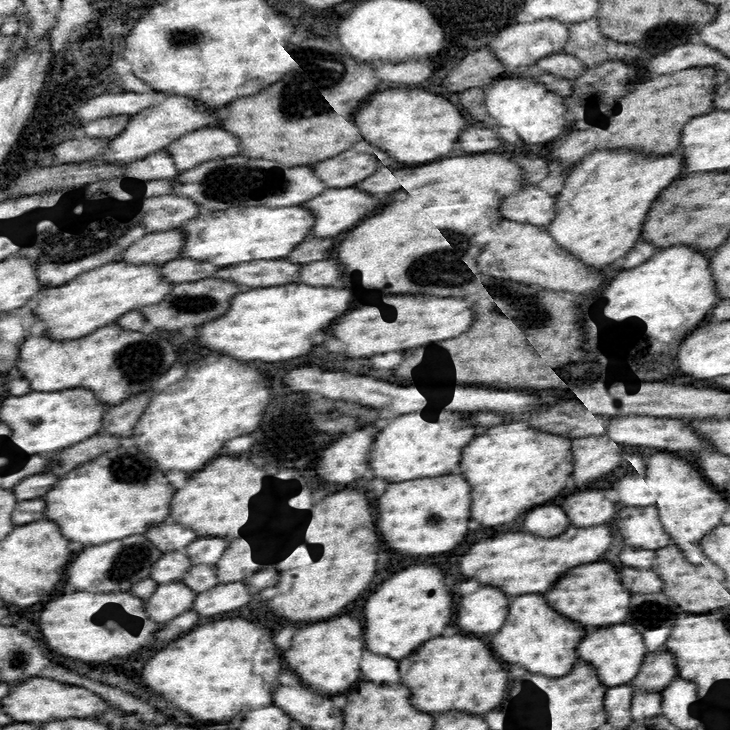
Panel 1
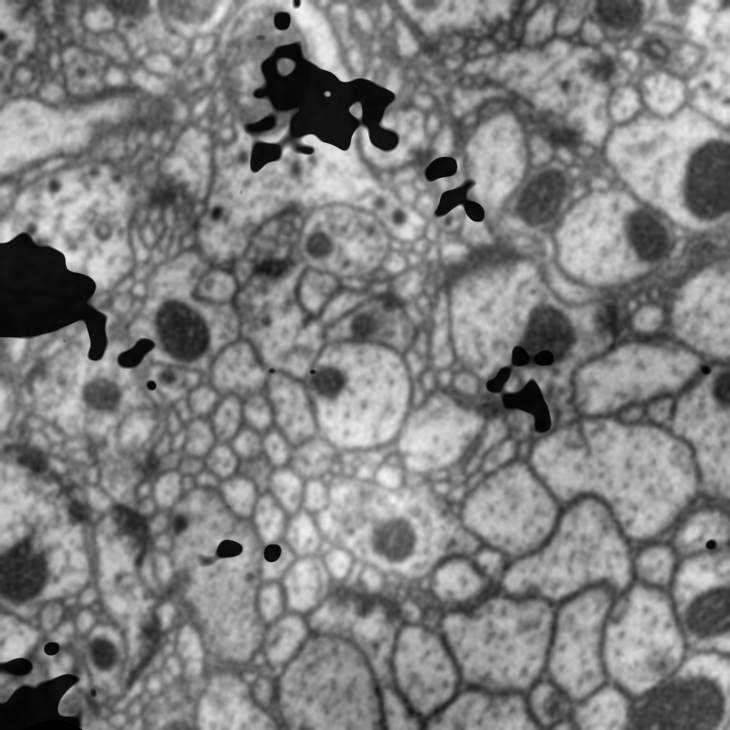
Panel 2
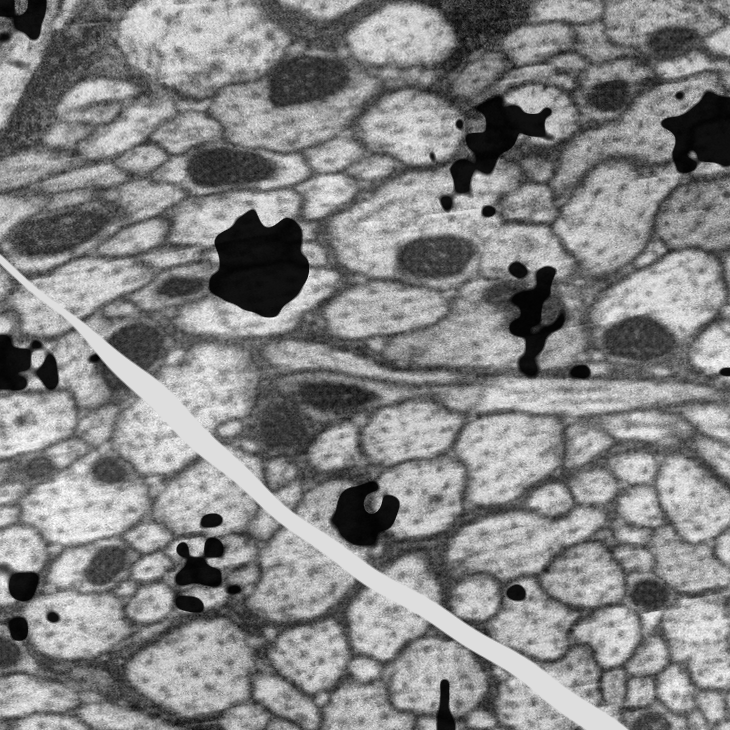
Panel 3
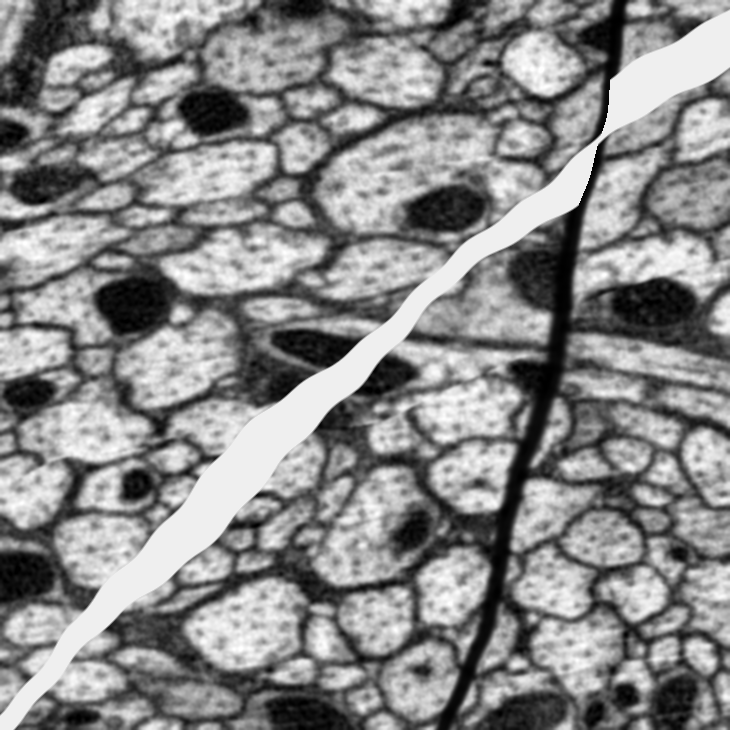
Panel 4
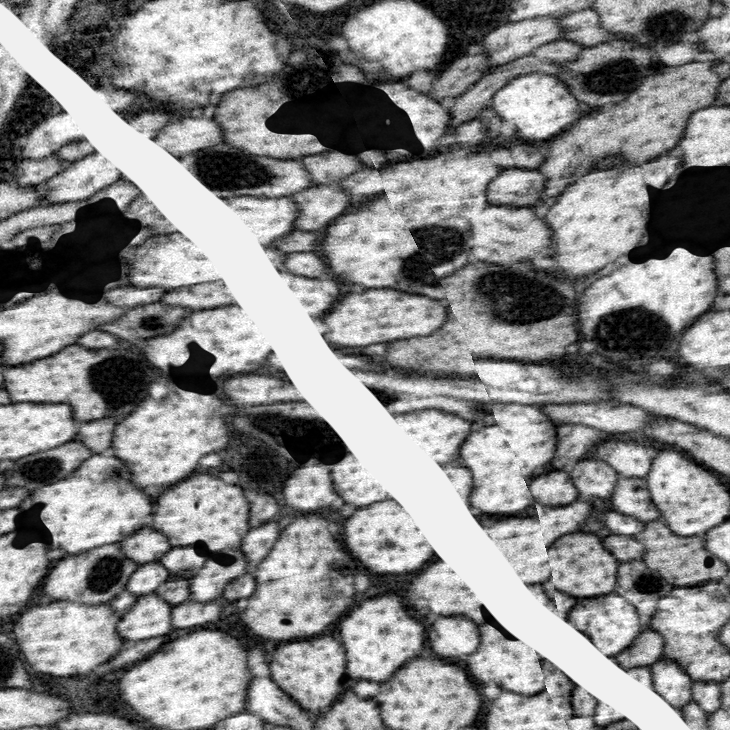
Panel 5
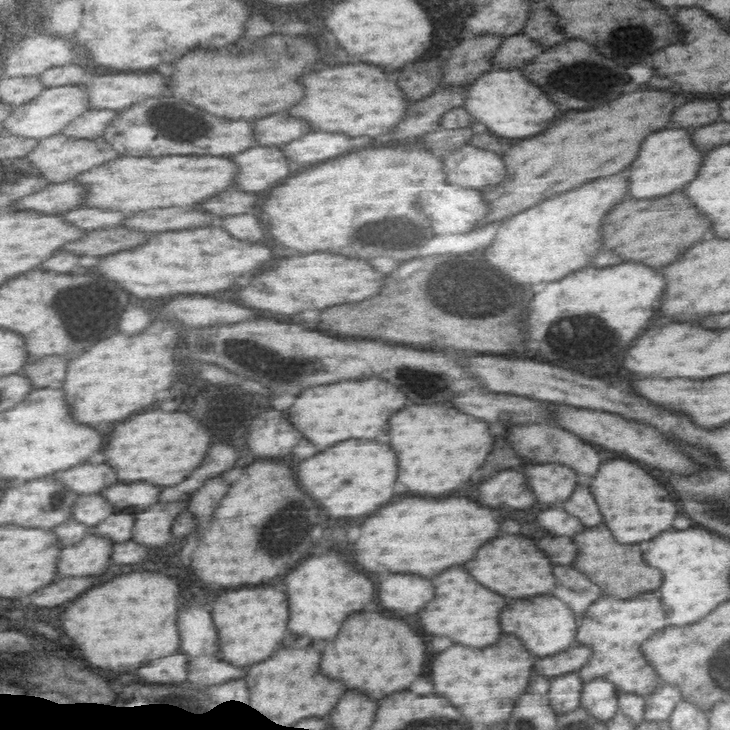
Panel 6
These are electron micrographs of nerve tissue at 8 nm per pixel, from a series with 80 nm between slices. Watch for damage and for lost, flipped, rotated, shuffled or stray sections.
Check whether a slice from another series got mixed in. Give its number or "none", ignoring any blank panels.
2

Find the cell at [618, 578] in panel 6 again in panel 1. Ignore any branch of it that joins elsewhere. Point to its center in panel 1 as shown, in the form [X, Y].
[698, 589]

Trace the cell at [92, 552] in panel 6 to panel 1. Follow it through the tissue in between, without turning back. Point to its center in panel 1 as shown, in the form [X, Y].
[174, 599]

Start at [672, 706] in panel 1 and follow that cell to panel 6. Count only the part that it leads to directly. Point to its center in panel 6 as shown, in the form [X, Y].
[600, 697]

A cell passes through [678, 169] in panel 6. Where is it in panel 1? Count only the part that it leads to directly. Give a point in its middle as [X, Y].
[713, 142]

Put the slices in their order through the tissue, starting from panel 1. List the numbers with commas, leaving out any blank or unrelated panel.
1, 3, 5, 4, 6

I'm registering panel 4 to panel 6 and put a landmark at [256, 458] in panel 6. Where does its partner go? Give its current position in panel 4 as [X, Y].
[373, 466]

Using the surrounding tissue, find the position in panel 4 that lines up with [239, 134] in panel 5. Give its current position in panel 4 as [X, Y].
[228, 69]

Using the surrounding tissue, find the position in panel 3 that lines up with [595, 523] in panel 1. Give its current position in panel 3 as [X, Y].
[597, 500]

